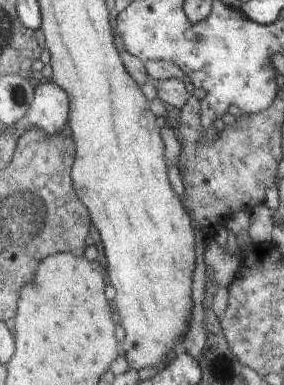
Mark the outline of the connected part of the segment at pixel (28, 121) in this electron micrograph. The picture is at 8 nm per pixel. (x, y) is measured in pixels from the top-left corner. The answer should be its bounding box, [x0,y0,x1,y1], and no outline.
[20,81,69,134]

